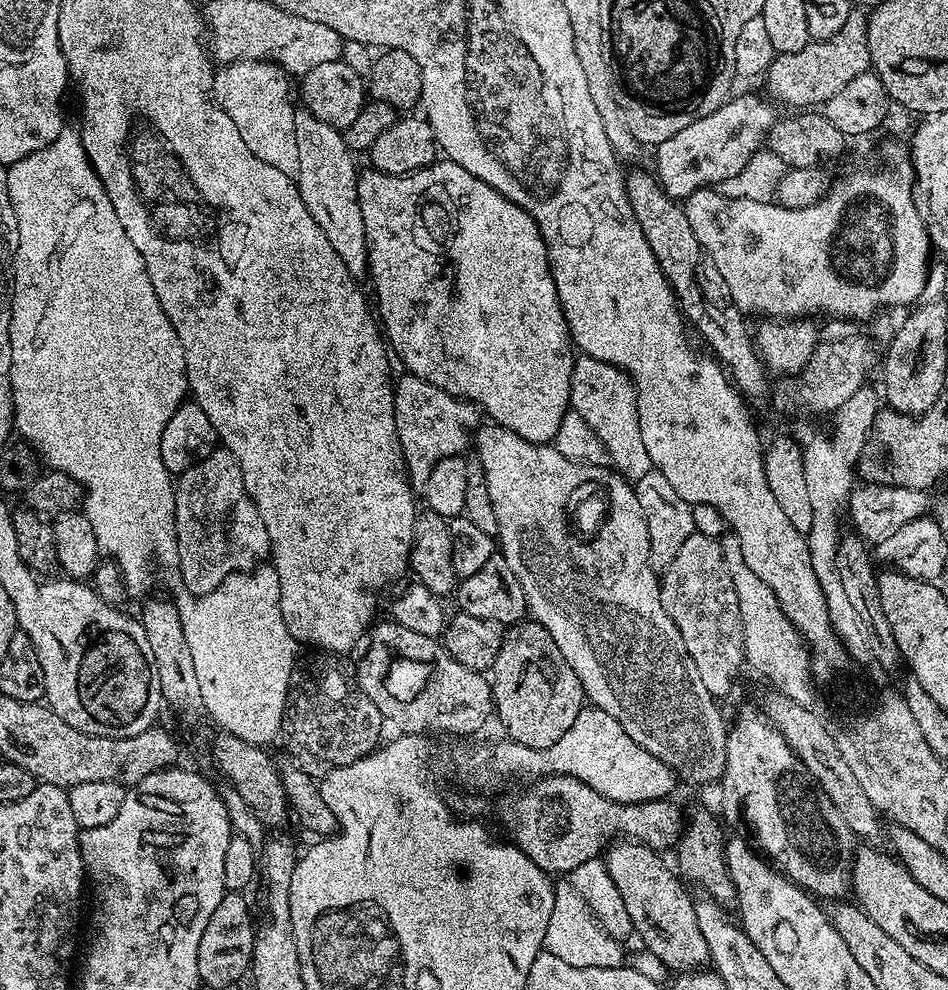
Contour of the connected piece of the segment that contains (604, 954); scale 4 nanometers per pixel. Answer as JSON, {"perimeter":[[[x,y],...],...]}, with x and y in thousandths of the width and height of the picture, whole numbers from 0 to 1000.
{"perimeter":[[[591,887],[585,890],[584,919],[580,919],[580,931],[576,934],[576,947],[573,961],[593,968],[601,976],[611,978],[652,978],[659,973],[660,962],[657,962],[655,951],[649,947],[633,934],[633,930],[622,919],[618,907],[605,899],[602,888]]]}

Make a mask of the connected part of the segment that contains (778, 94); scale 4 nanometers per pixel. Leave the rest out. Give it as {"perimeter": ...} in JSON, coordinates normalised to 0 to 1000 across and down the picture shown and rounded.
{"perimeter":[[[900,10],[897,18],[892,18],[892,26],[888,26],[888,30],[880,34],[880,38],[857,40],[838,55],[822,54],[806,73],[804,83],[810,88],[809,96],[815,102],[836,105],[836,110],[840,111],[852,111],[858,107],[868,106],[888,87],[892,87],[892,83],[919,69],[916,17],[910,11],[907,13],[907,10]]]}

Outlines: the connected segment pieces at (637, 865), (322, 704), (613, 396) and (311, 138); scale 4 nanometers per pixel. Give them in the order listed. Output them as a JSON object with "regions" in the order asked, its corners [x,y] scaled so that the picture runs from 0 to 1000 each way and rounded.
{"regions":[[[[650,851],[640,858],[639,872],[643,887],[648,887],[648,895],[652,895],[652,903],[656,903],[656,911],[660,914],[660,923],[665,923],[667,940],[682,961],[696,969],[710,983],[738,980],[748,973],[745,947],[741,947],[741,939],[736,939],[736,923],[734,909],[726,906],[723,890],[712,880],[700,874],[695,860],[674,851]]],[[[341,657],[330,660],[320,660],[309,668],[295,745],[300,747],[305,765],[323,782],[339,788],[353,777],[372,772],[396,759],[402,751],[407,728],[355,662]]],[[[615,358],[607,361],[603,369],[602,413],[618,425],[618,430],[631,438],[635,451],[641,456],[649,476],[664,487],[677,483],[677,479],[689,477],[686,459],[677,447],[677,434],[673,430],[671,413],[671,390],[657,372]]],[[[314,109],[310,115],[310,139],[313,140],[314,172],[310,175],[315,198],[323,206],[327,218],[339,229],[340,234],[347,241],[348,248],[361,262],[371,280],[380,285],[389,278],[388,273],[388,249],[385,242],[385,225],[382,224],[381,209],[378,206],[377,184],[379,171],[373,166],[373,156],[363,141],[362,134],[351,128],[350,125],[340,123],[331,119],[328,112]]]]}

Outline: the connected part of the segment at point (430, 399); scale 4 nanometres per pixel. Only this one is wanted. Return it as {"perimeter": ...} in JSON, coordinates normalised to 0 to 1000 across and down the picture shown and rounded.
{"perimeter":[[[426,378],[426,381],[417,385],[415,404],[417,434],[420,435],[421,449],[424,451],[428,480],[436,494],[443,495],[454,483],[454,475],[458,475],[463,465],[486,460],[493,448],[495,452],[496,434],[504,428],[504,412],[434,378]]]}

